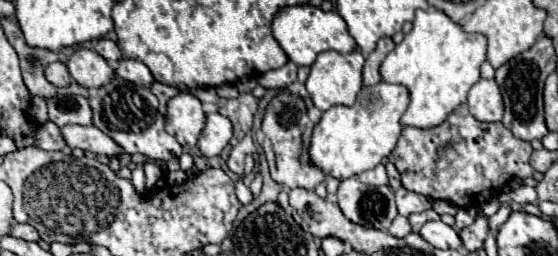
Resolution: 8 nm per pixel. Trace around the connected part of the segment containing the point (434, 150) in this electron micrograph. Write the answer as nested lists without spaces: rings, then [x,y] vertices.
[[[459,105],[445,123],[433,129],[415,129],[415,127],[403,127],[401,137],[397,141],[397,147],[389,153],[389,161],[397,167],[401,173],[403,187],[415,193],[421,193],[431,199],[443,199],[457,207],[479,207],[487,203],[489,199],[497,197],[503,187],[511,179],[525,179],[533,175],[533,169],[529,165],[529,157],[533,153],[531,143],[515,139],[513,133],[503,123],[481,123],[477,121],[467,105]]]

